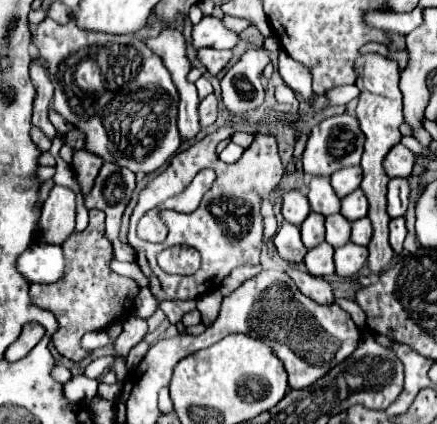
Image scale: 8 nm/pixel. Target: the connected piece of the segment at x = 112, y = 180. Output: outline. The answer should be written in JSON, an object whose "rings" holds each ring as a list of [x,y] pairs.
{"rings":[[[105,162],[89,198],[85,198],[87,208],[101,208],[107,214],[107,238],[115,248],[115,258],[119,258],[121,262],[135,260],[135,252],[131,250],[131,246],[119,240],[121,218],[131,200],[133,190],[135,174],[127,168],[115,166],[113,162]]]}

